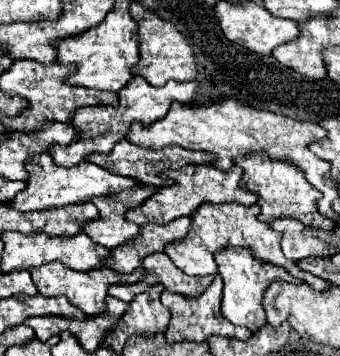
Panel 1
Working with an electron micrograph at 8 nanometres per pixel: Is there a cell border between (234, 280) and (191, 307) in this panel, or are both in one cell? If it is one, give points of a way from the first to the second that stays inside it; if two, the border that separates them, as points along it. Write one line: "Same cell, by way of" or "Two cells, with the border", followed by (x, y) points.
Two cells, with the border (218, 273), (222, 276), (222, 281), (224, 282), (221, 300), (222, 315), (229, 322), (248, 328), (252, 333)

